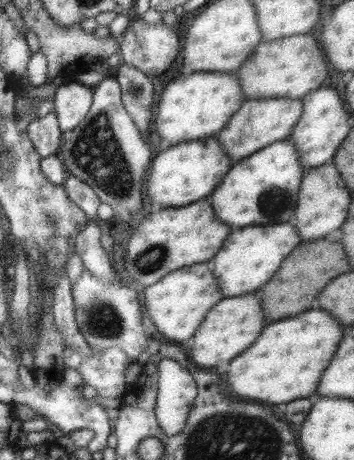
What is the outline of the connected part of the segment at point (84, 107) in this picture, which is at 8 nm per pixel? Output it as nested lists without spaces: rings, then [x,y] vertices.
[[[76,79],[56,89],[53,110],[64,134],[74,130],[87,117],[93,102],[93,91],[93,87]]]

